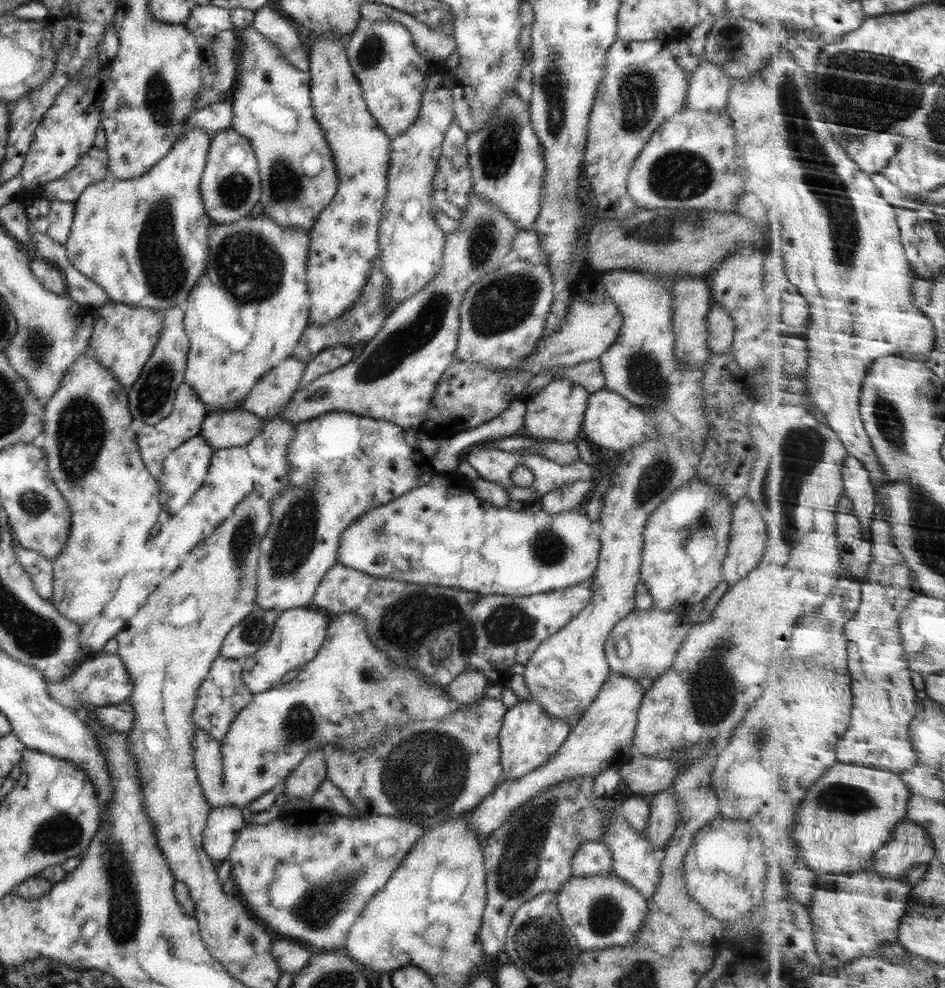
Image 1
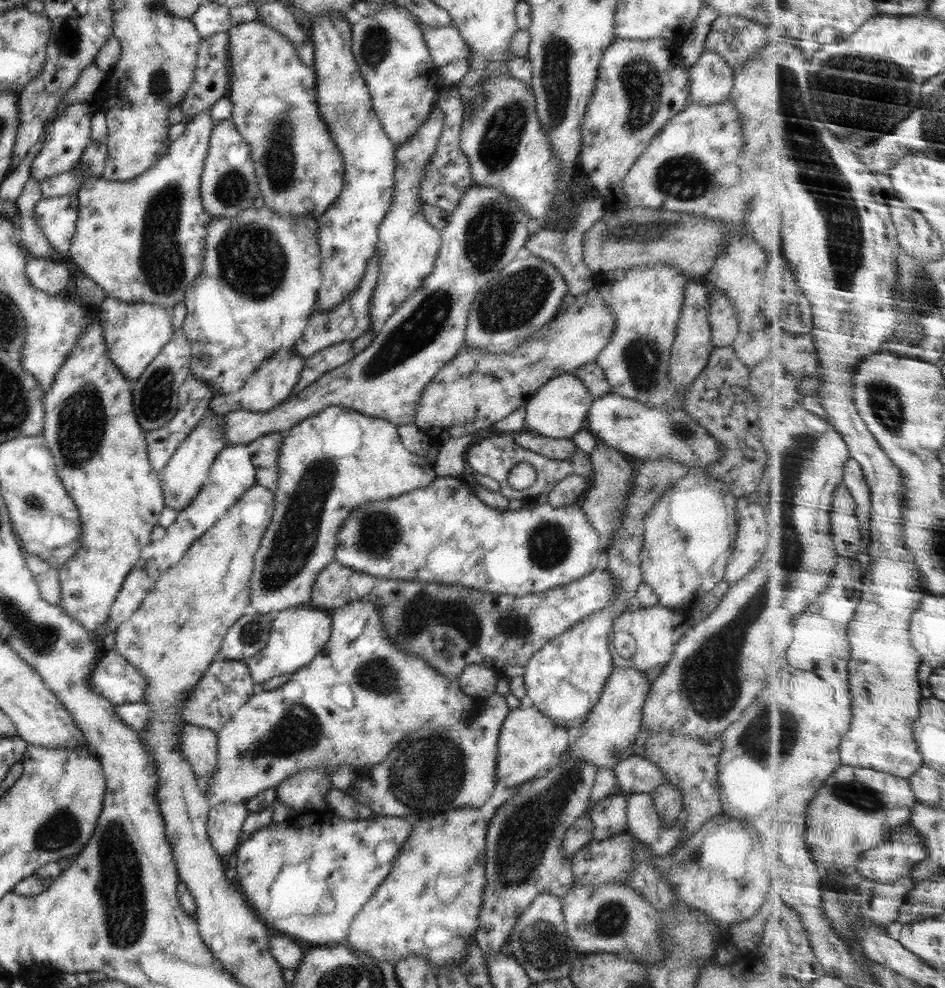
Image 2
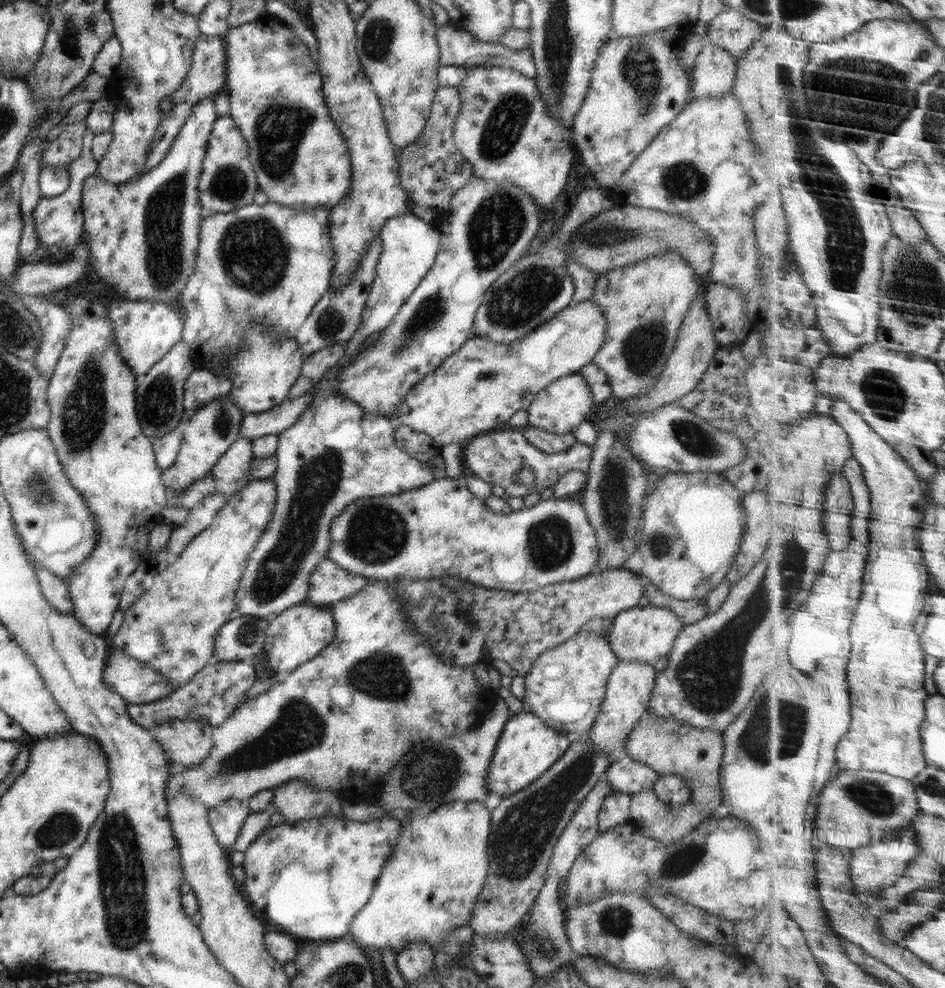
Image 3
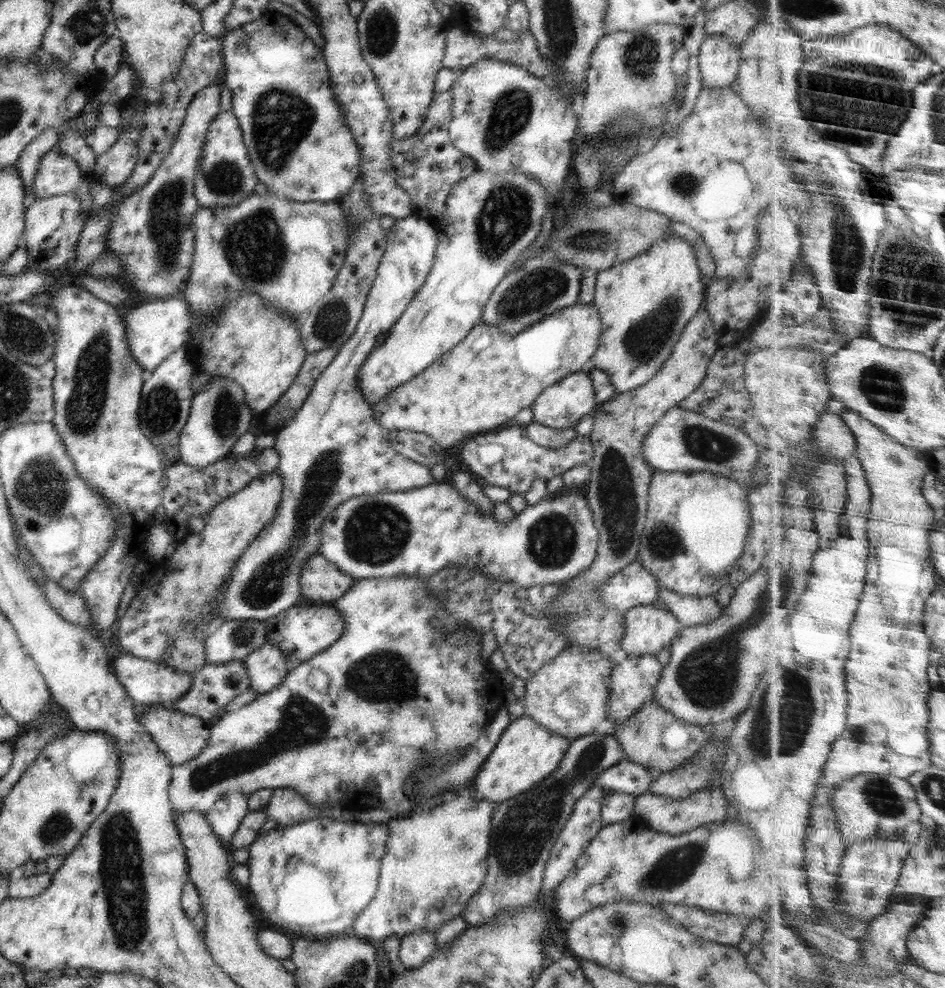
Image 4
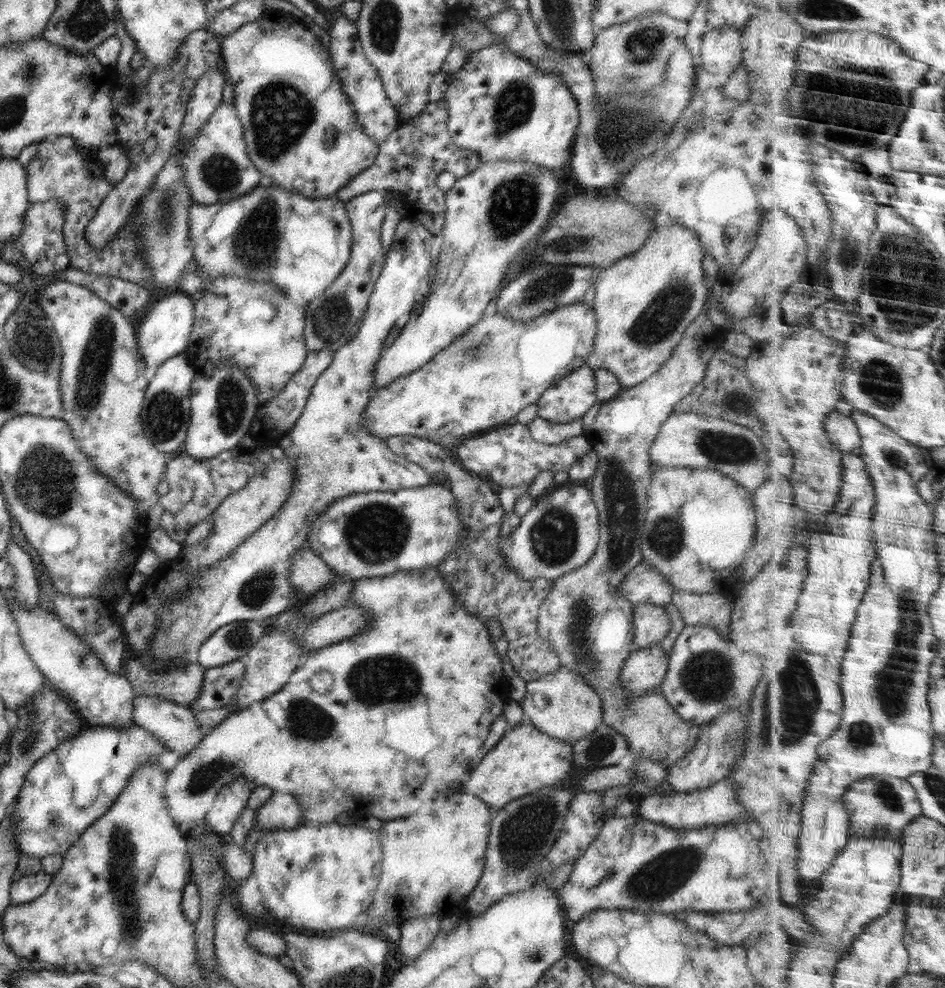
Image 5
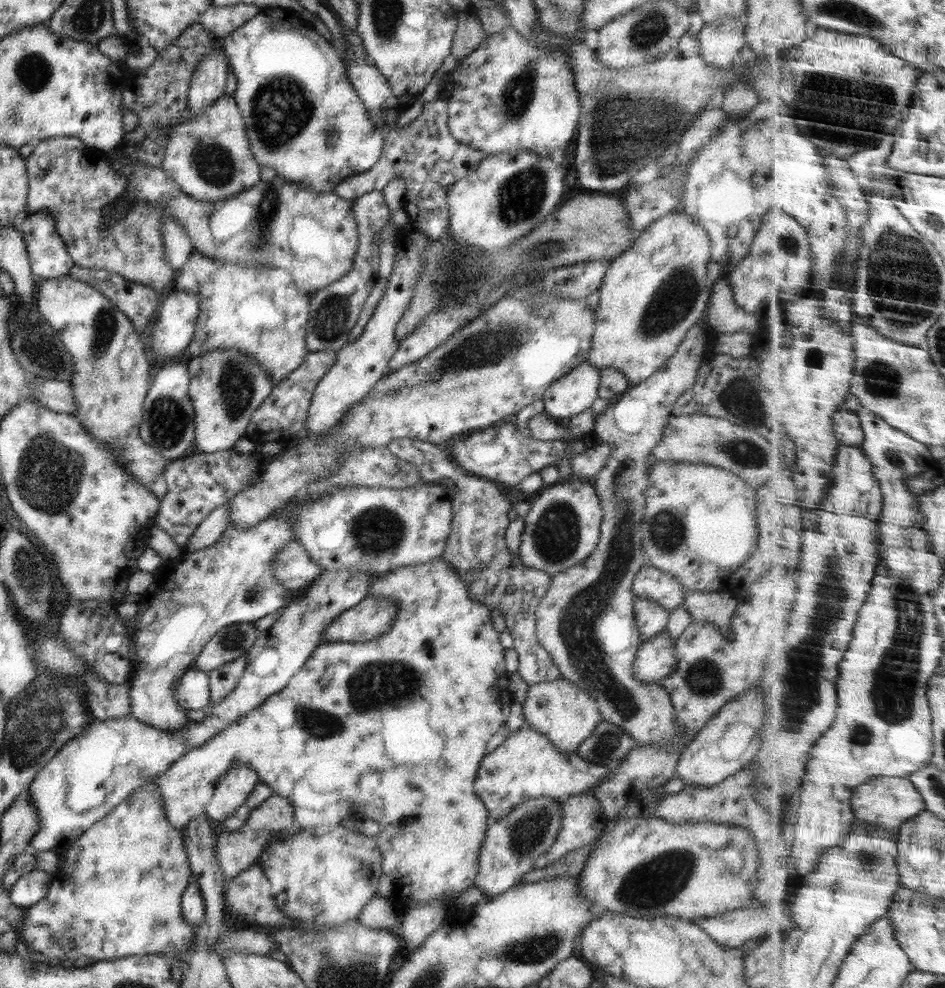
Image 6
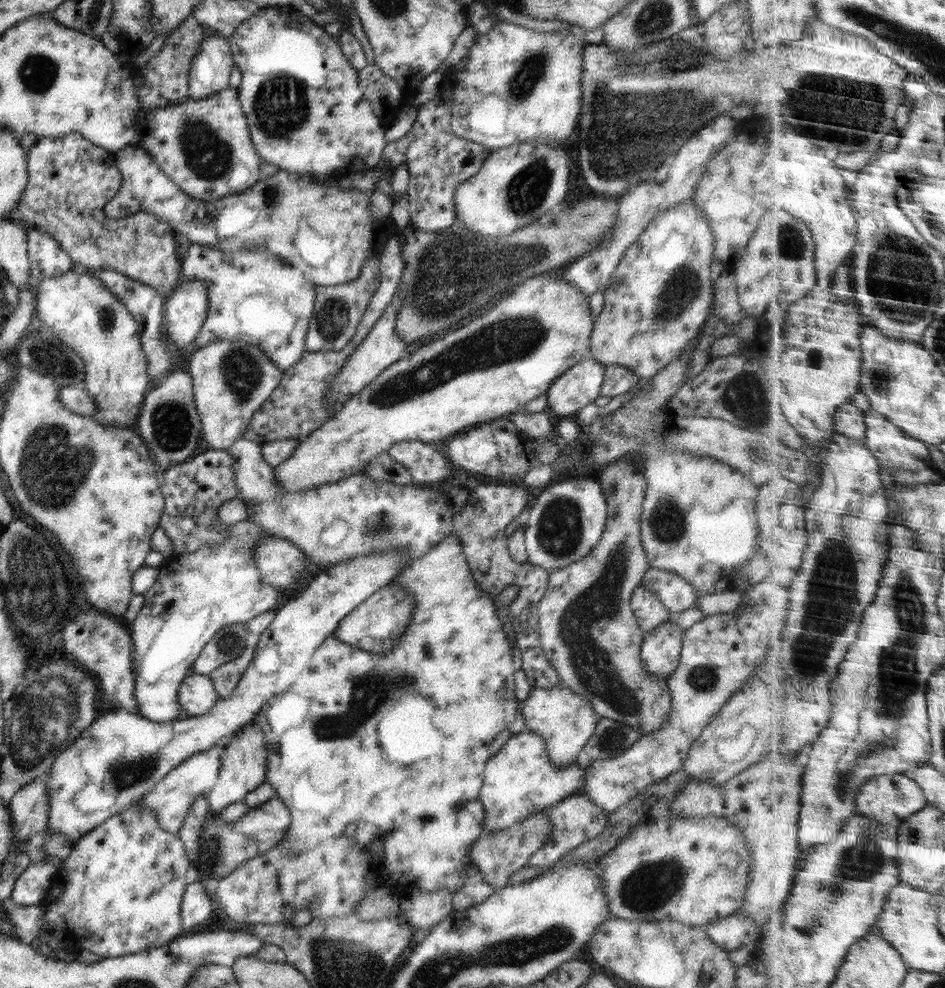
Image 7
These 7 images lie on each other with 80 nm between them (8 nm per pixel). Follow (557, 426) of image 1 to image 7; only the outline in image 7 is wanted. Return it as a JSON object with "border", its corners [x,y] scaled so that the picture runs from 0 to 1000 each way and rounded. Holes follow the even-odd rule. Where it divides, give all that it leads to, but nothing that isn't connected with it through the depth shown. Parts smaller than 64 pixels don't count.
{"border":[[[618,362],[604,370],[580,393],[579,413],[599,422],[629,408],[635,402],[639,371],[626,362]]]}

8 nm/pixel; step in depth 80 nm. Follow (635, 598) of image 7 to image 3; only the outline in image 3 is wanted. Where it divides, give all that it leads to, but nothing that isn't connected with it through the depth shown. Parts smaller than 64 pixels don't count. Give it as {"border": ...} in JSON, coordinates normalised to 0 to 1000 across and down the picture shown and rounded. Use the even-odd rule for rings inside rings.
{"border":[[[686,611],[671,613],[656,618],[647,628],[647,641],[643,646],[648,660],[654,668],[660,670],[684,670],[692,672],[701,666],[707,666],[712,650],[725,632],[710,617],[703,614],[690,614]]]}

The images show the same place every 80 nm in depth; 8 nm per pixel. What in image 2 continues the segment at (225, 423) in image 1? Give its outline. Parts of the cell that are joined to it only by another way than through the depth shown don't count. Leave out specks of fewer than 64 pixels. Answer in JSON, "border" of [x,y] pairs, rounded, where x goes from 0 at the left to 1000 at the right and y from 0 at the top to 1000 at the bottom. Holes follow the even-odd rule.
{"border":[[[499,186],[495,192],[489,197],[486,207],[480,212],[480,215],[474,217],[473,228],[466,233],[467,237],[467,250],[459,268],[457,275],[453,278],[444,288],[442,294],[439,294],[428,306],[419,312],[419,314],[412,320],[412,323],[407,327],[404,327],[399,333],[399,338],[392,348],[382,356],[374,358],[371,363],[364,368],[361,368],[358,372],[351,373],[350,376],[344,377],[333,388],[328,389],[322,393],[317,398],[307,400],[304,405],[297,407],[294,411],[291,411],[287,416],[281,417],[267,417],[267,416],[241,416],[239,423],[239,430],[237,430],[237,440],[239,440],[239,446],[241,450],[262,450],[263,448],[270,446],[281,439],[292,438],[302,439],[310,431],[317,429],[317,427],[326,424],[326,422],[339,417],[342,413],[346,411],[364,411],[366,413],[374,413],[379,417],[383,417],[385,420],[395,423],[398,426],[412,426],[417,430],[436,430],[438,426],[438,420],[443,410],[443,403],[446,402],[446,397],[449,393],[453,391],[453,388],[459,383],[459,380],[475,365],[480,362],[480,359],[491,350],[492,345],[492,334],[494,329],[494,320],[496,319],[496,314],[499,305],[503,303],[504,297],[511,291],[511,287],[514,287],[516,283],[521,282],[523,278],[527,278],[528,275],[540,265],[546,261],[546,255],[556,249],[556,243],[561,237],[559,235],[558,227],[561,225],[561,220],[559,216],[553,213],[553,211],[537,196],[532,196],[526,190],[523,189],[512,189],[504,186]]]}

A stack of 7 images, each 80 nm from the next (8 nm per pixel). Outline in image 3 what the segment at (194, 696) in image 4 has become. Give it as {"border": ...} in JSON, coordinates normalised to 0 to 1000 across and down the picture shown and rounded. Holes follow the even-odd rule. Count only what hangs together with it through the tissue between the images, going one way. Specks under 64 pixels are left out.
{"border":[[[224,664],[199,692],[184,697],[180,704],[157,713],[138,712],[134,720],[144,733],[152,736],[161,744],[164,743],[166,733],[177,728],[207,729],[229,736],[255,714],[254,710],[260,705],[260,700],[267,696],[270,688],[271,680],[263,669],[234,669]]]}

